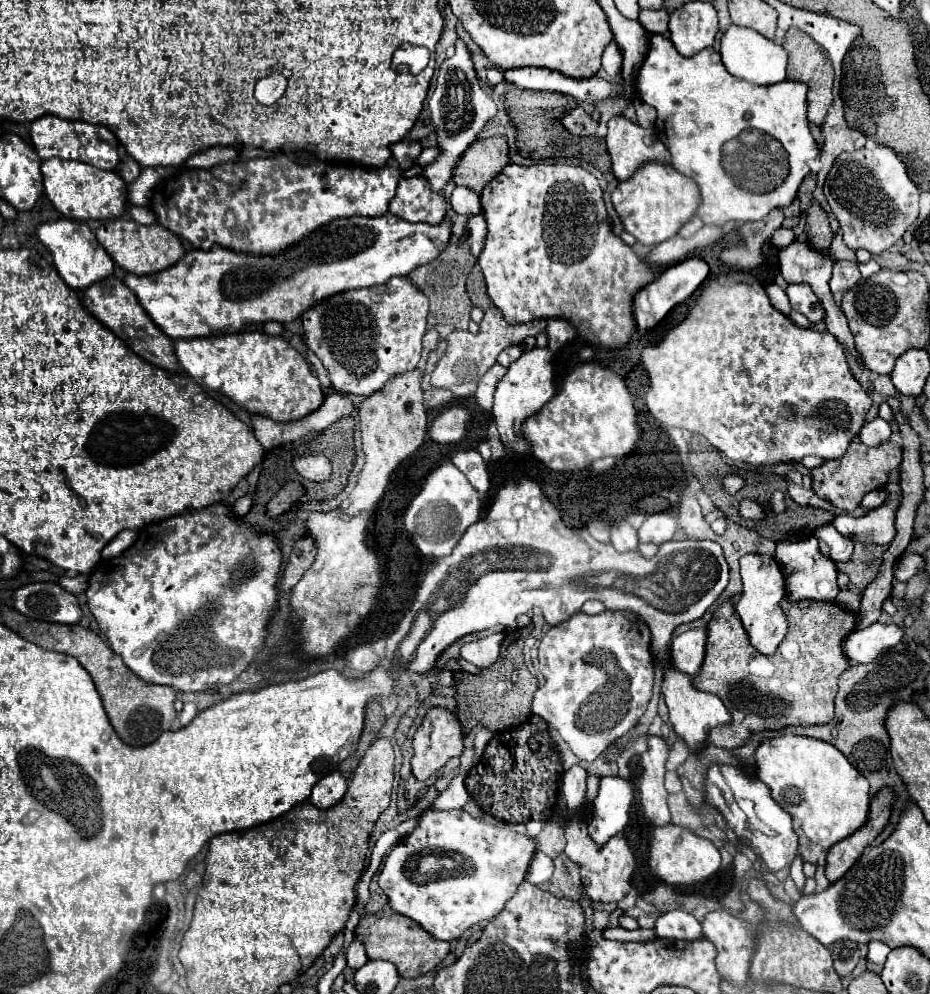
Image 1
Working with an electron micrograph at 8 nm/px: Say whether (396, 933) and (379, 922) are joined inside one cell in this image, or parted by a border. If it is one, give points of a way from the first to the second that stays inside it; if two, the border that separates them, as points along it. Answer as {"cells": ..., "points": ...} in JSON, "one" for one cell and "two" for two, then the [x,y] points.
{"cells":"one","points":[[388,928]]}

